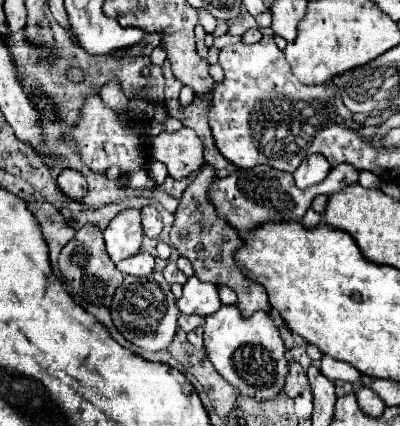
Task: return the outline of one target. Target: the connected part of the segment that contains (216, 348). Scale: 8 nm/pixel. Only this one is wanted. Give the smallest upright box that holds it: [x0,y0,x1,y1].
[203,306,289,400]

